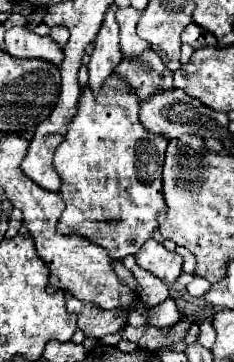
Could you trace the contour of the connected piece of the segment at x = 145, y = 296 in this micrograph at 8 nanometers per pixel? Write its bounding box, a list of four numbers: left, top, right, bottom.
[123,256,169,306]

